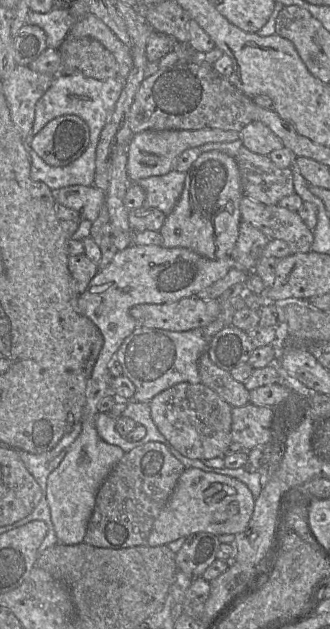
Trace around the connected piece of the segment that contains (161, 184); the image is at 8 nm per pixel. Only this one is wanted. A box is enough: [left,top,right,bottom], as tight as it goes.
[137,170,185,216]

